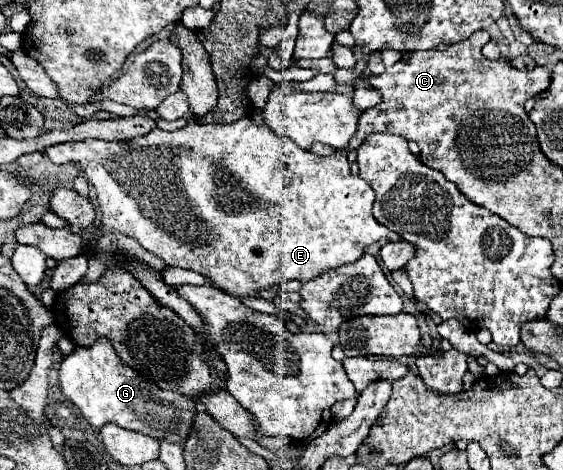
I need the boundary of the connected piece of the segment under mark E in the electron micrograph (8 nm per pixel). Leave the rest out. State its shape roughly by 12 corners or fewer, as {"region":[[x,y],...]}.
{"region":[[251,118],[49,146],[105,234],[233,298],[381,238],[345,152]]}

